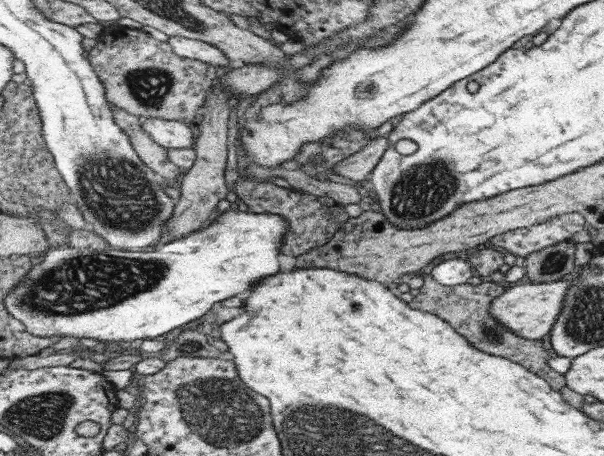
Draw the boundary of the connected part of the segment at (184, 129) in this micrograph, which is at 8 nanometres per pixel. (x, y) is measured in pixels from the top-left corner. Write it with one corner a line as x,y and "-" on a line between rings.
150,117
142,123
142,126
158,145
168,150
196,148
198,132
195,125
178,120

